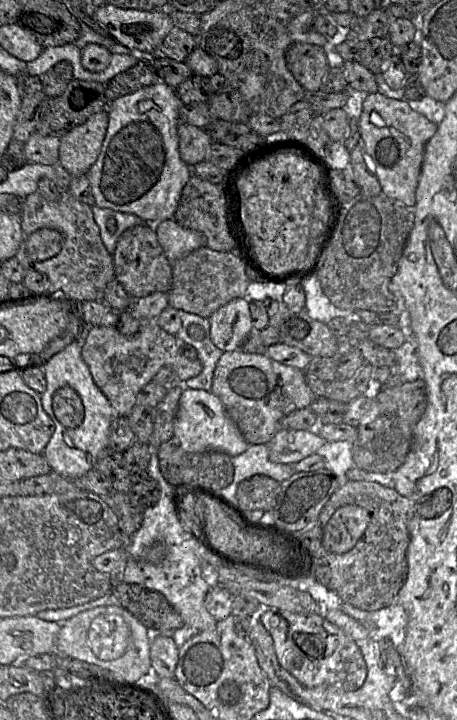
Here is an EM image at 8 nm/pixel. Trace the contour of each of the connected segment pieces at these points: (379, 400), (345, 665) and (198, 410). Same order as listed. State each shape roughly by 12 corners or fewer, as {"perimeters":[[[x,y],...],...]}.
{"perimeters":[[[417,379],[374,393],[379,414],[357,427],[355,467],[403,465],[427,407]],[[269,609],[261,623],[303,686],[355,691],[360,648],[322,616]],[[183,388],[173,436],[189,453],[249,446],[211,391]]]}

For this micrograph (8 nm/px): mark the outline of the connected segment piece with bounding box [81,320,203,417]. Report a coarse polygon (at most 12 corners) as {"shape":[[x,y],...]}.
{"shape":[[155,320],[133,336],[89,327],[81,356],[126,417],[161,367],[198,376],[176,336]]}

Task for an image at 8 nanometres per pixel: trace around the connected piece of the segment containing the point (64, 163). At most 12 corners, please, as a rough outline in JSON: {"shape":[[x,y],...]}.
{"shape":[[104,109],[60,138],[59,164],[71,177],[96,162]]}

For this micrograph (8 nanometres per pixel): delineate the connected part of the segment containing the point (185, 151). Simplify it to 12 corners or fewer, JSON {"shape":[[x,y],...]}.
{"shape":[[178,126],[178,151],[189,166],[206,159],[212,140],[205,128]]}

